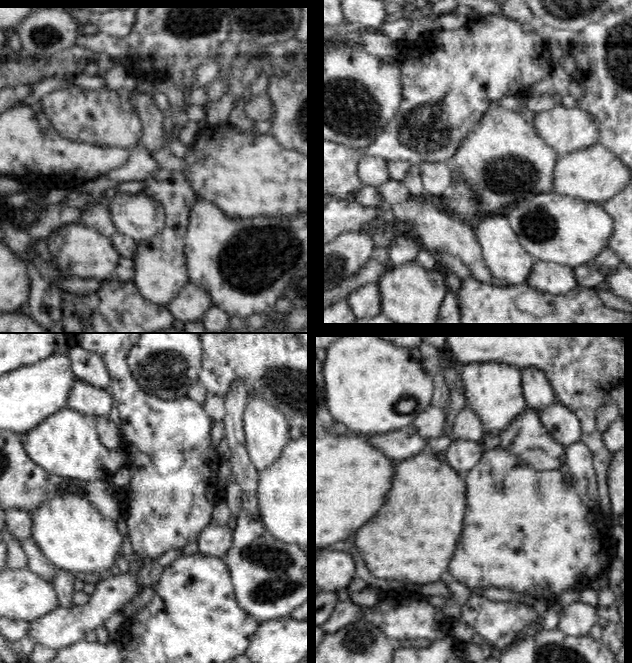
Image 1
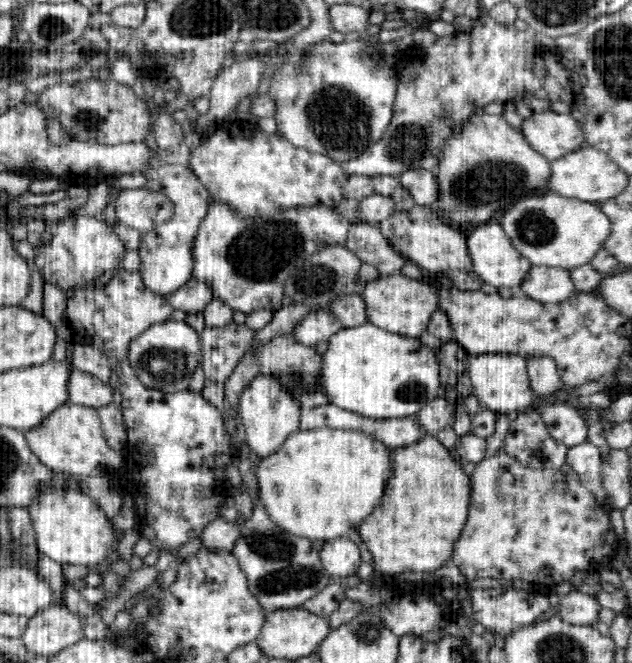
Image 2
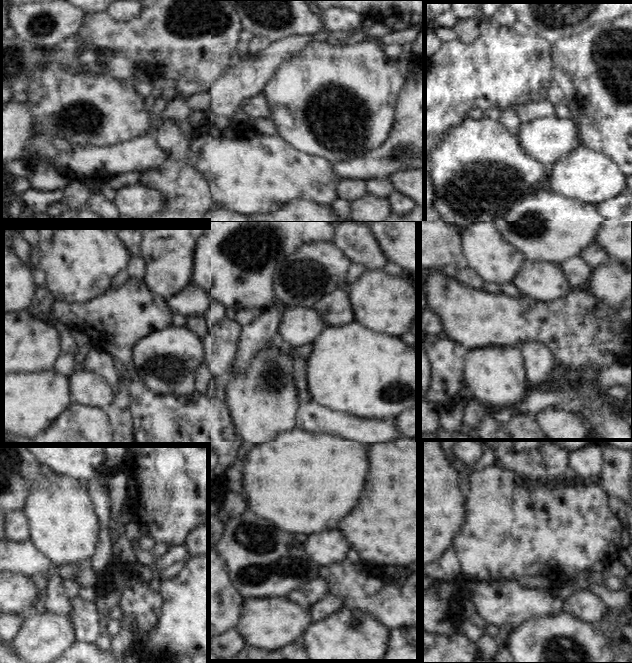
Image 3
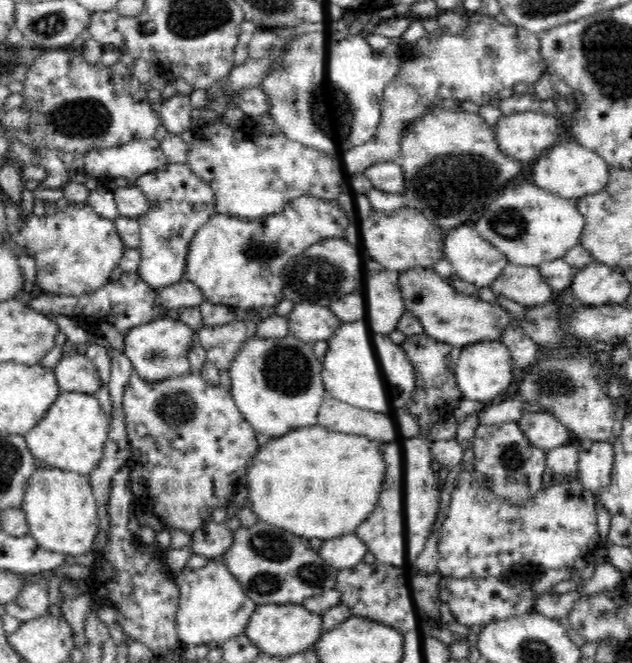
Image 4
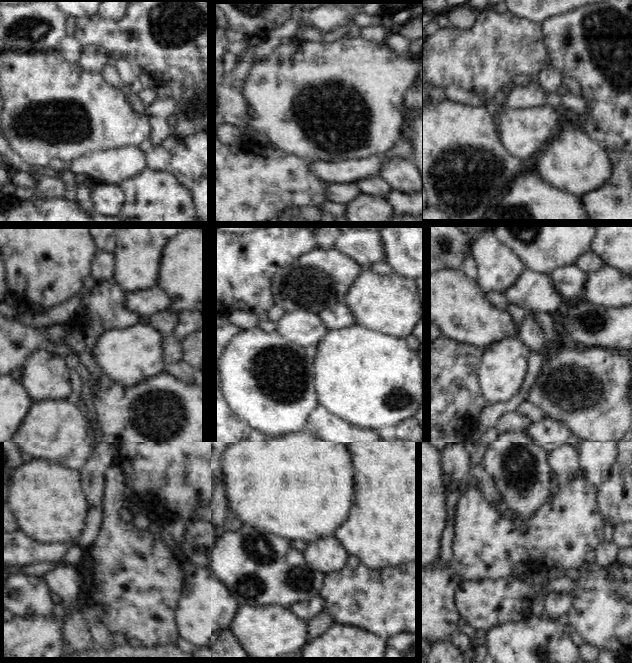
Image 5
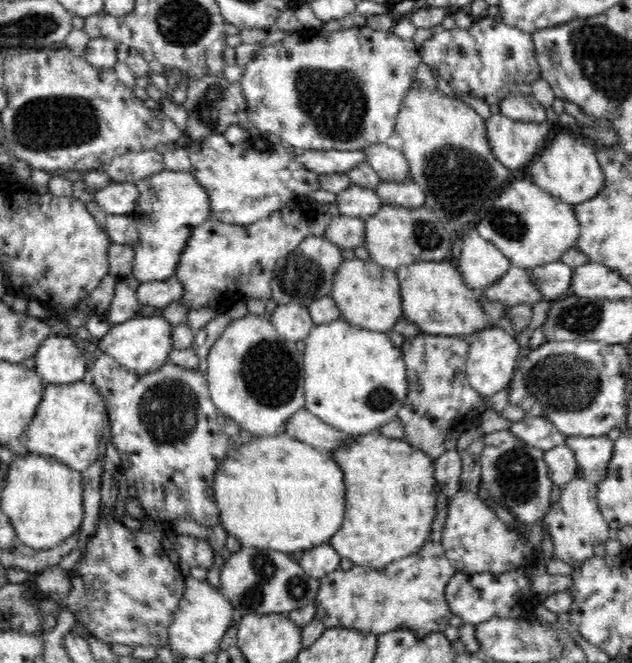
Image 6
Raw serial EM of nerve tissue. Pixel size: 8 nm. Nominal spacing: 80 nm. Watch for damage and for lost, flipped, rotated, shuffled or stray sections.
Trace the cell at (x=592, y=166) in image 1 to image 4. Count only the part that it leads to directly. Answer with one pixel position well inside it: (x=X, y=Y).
(x=568, y=169)

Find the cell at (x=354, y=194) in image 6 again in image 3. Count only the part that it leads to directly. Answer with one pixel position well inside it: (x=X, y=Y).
(x=371, y=209)

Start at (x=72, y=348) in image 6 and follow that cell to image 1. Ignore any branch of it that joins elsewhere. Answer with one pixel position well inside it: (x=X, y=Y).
(x=92, y=401)

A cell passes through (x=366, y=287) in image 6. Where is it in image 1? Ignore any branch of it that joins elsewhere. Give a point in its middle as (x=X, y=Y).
(x=413, y=295)

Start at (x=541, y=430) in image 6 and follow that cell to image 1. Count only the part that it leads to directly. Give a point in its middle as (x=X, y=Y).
(x=561, y=422)

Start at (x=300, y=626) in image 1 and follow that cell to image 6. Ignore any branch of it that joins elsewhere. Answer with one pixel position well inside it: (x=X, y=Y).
(x=268, y=641)

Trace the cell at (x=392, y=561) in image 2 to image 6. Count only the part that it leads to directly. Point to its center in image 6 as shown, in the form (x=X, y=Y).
(x=389, y=485)

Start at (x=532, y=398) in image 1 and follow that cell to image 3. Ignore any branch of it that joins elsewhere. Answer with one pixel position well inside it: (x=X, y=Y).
(x=540, y=362)

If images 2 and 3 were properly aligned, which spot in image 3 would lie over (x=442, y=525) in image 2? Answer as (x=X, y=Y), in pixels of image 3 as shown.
(x=444, y=524)

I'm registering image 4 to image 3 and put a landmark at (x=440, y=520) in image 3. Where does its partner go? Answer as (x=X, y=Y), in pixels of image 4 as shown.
(x=424, y=523)

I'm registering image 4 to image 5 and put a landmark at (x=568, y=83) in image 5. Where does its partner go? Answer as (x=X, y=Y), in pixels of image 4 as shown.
(x=563, y=91)

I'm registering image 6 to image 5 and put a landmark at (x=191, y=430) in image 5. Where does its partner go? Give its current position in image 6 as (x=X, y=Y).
(x=195, y=431)

